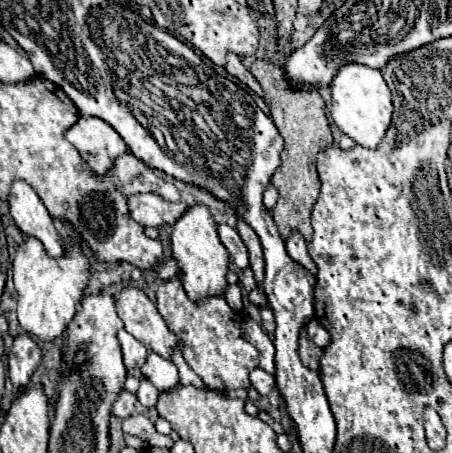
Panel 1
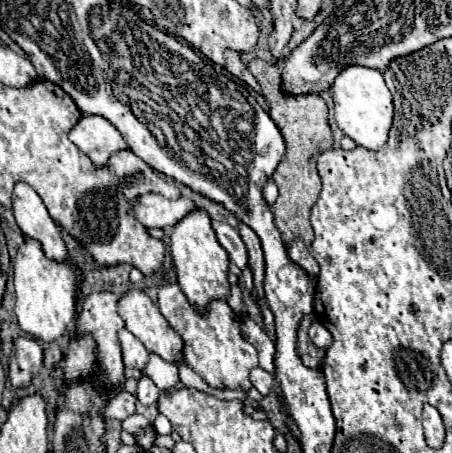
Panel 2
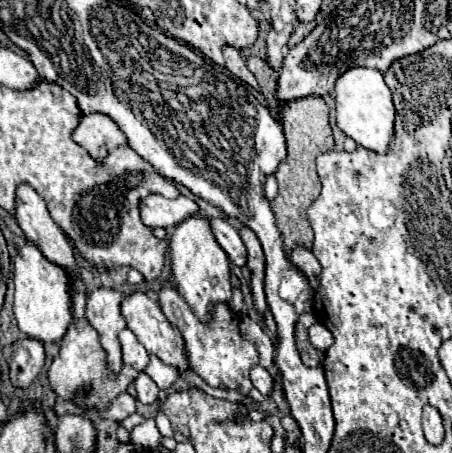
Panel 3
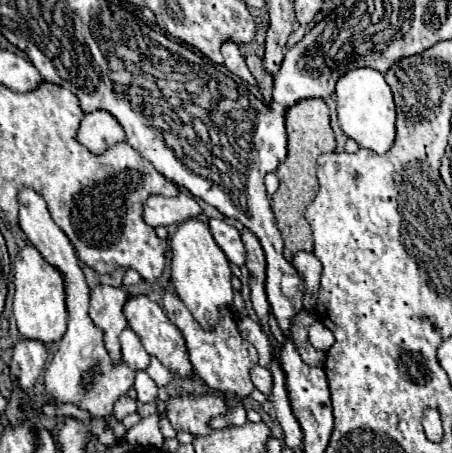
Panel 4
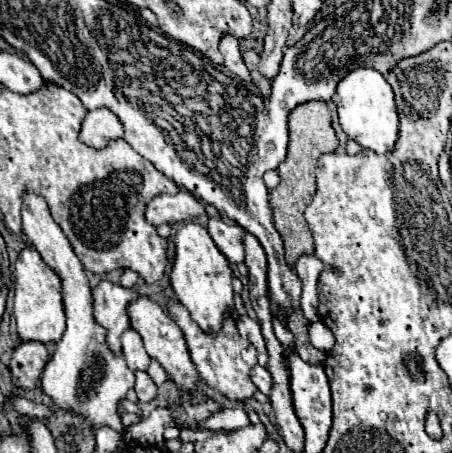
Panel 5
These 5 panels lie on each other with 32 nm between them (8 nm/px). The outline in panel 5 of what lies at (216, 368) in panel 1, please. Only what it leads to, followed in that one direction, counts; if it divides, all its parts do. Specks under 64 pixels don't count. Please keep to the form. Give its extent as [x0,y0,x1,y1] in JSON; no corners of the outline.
[168,300,258,402]

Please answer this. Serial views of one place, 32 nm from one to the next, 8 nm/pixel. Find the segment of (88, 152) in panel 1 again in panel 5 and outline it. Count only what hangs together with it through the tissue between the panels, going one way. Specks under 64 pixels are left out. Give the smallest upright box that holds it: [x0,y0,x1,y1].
[80,108,124,148]

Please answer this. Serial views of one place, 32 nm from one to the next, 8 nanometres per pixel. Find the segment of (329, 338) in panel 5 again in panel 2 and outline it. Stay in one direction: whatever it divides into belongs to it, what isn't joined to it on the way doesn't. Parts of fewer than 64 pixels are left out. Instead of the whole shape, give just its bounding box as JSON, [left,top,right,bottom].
[308,322,332,350]

